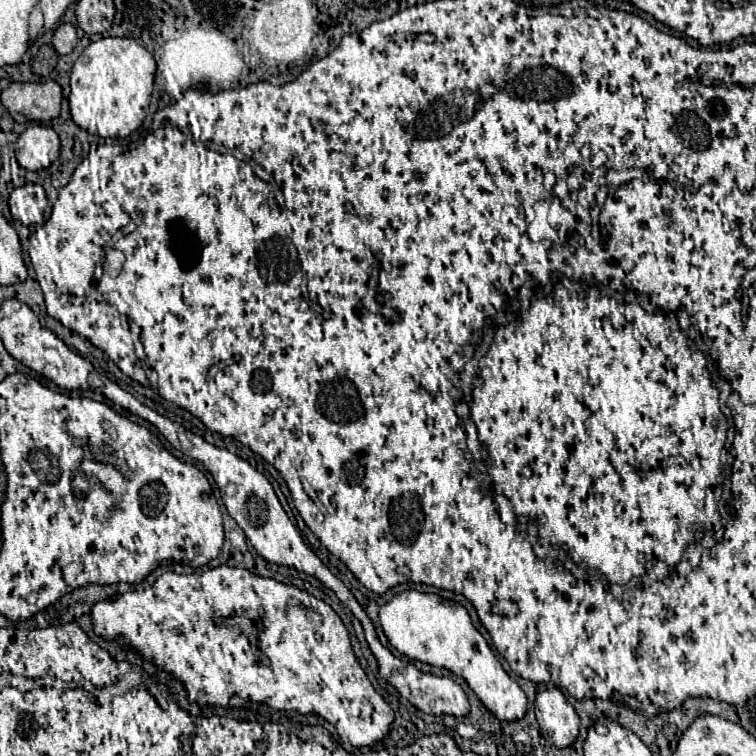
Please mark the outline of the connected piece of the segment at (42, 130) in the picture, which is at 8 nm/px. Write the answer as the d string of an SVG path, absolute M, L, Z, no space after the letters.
M31 125L15 143L17 163L29 171L49 167L59 157L59 135L51 127Z

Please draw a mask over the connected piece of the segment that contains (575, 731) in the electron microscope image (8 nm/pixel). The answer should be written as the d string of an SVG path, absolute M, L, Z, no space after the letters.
M547 687L537 693L535 715L541 733L555 747L569 747L579 735L579 715L557 687Z

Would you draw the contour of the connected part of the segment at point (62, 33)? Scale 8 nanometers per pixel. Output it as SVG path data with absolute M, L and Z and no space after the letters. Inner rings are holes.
M61 23L53 33L53 47L59 55L71 53L75 47L75 41L77 41L77 33L75 33L75 27L69 23Z

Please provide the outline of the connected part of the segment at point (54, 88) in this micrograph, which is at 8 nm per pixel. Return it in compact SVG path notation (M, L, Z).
M55 81L11 83L7 89L3 89L1 103L17 123L49 121L59 115L61 87Z

